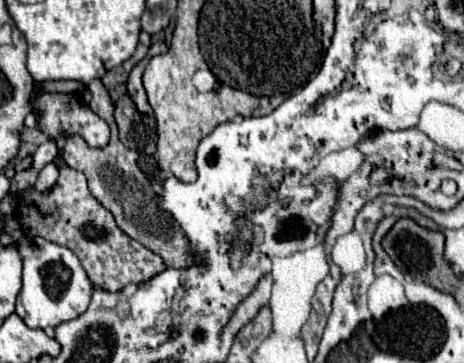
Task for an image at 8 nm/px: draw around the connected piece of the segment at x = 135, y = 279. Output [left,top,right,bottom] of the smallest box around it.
[17,165,165,293]

